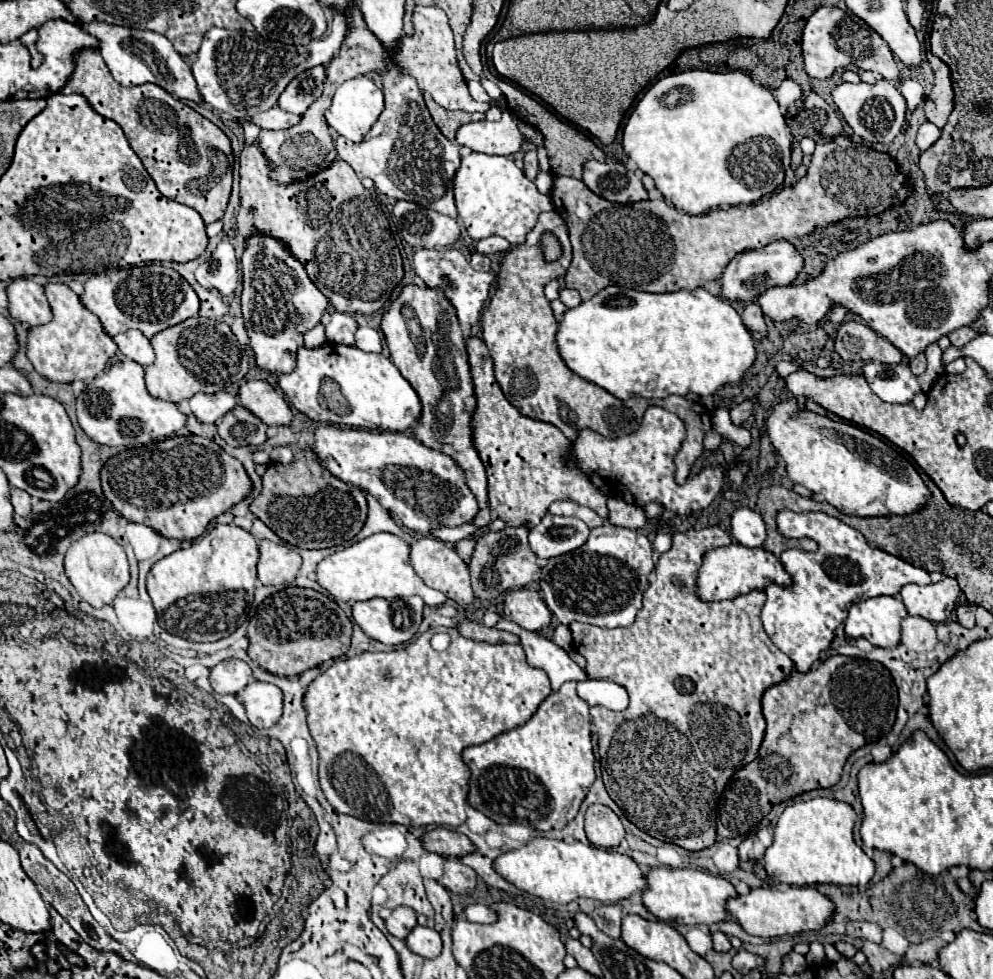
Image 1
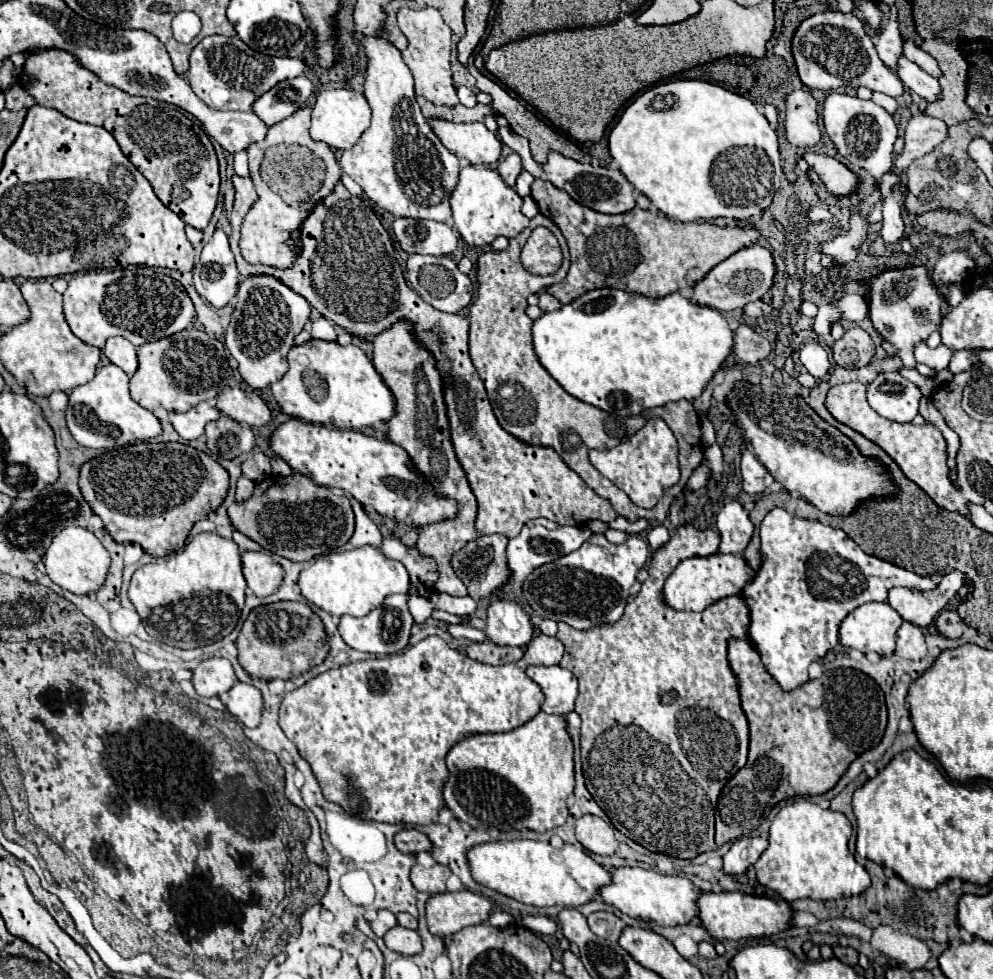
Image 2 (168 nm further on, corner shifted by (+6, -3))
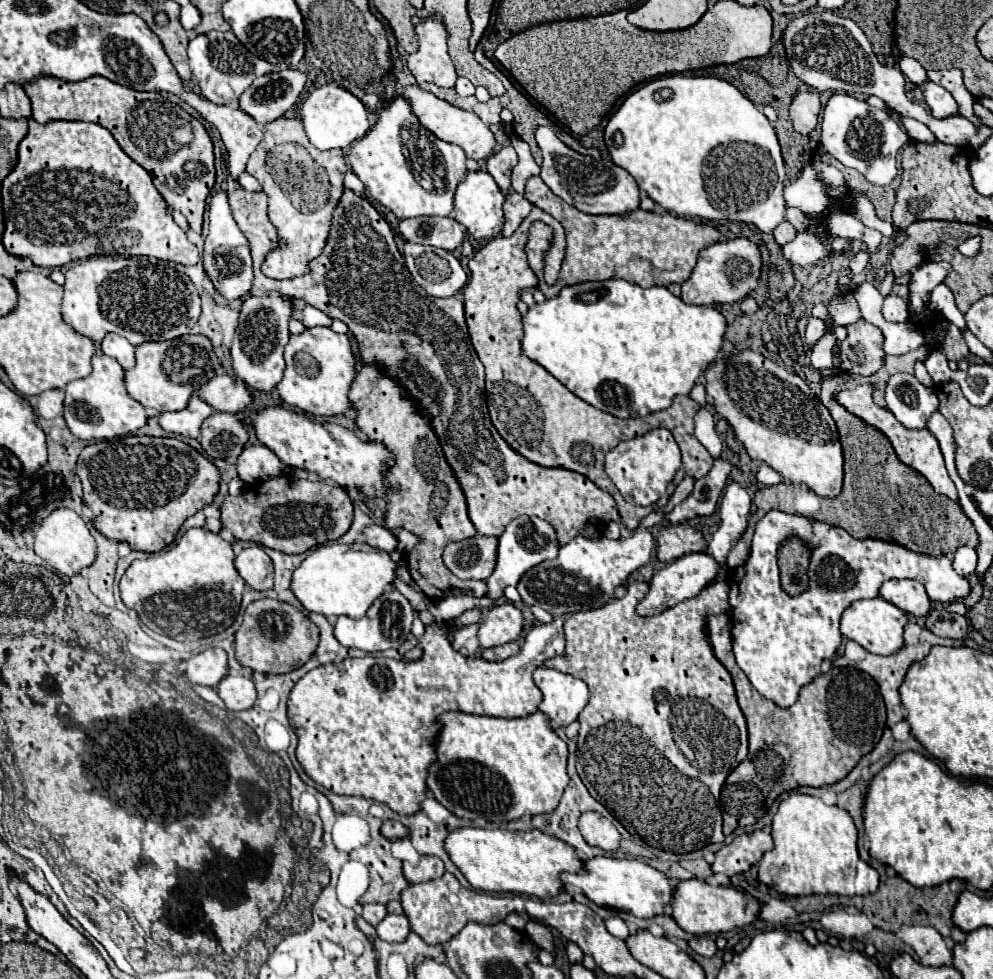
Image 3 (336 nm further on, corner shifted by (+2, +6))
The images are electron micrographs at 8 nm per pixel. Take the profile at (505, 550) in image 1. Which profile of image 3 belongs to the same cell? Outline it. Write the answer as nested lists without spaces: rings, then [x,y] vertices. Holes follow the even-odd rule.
[[[474,535],[470,539],[448,543],[444,549],[444,563],[458,579],[486,581],[496,567],[498,537]]]

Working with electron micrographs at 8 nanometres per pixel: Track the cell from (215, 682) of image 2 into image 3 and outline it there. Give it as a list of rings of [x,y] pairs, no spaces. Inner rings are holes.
[[[206,649],[186,661],[186,675],[196,685],[216,687],[228,675],[228,655],[224,649]]]

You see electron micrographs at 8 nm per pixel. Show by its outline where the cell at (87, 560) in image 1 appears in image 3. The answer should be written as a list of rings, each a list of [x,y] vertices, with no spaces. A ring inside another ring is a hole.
[[[62,507],[62,509],[52,511],[52,515],[48,515],[48,519],[44,519],[44,523],[40,525],[40,531],[36,533],[36,541],[34,541],[34,551],[60,575],[72,577],[72,575],[82,573],[94,563],[96,539],[92,537],[90,529],[86,527],[86,523],[76,511]]]

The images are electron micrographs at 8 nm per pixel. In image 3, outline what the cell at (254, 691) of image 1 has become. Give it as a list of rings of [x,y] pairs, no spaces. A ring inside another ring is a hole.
[[[228,675],[218,685],[218,695],[226,703],[226,709],[236,713],[250,709],[258,697],[254,681],[244,675]]]

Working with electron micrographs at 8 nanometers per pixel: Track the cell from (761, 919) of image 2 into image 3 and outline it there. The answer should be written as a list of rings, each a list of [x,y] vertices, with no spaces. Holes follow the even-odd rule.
[[[690,879],[690,881],[680,881],[678,887],[674,889],[672,917],[688,933],[718,935],[718,933],[730,931],[734,927],[748,925],[746,905],[748,905],[748,895],[736,887],[714,887],[700,879]]]

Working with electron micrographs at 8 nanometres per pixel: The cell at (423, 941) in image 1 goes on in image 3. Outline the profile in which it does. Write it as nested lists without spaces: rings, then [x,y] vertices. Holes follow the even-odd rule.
[[[386,915],[386,919],[376,925],[376,931],[380,939],[390,941],[390,943],[400,943],[408,937],[412,929],[406,915]]]

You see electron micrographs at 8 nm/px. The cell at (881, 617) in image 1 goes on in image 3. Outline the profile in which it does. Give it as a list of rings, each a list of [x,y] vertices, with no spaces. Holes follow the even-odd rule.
[[[874,597],[874,599],[858,599],[854,601],[840,619],[840,631],[844,637],[860,643],[864,649],[868,649],[870,653],[876,655],[890,655],[896,649],[900,649],[904,645],[902,639],[902,629],[908,623],[908,617],[902,609],[898,609],[894,603],[882,599],[882,597]]]

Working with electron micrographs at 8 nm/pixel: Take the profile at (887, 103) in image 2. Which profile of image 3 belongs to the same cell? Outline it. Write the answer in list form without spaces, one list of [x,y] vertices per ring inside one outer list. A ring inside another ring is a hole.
[[[888,109],[892,115],[898,115],[898,119],[902,121],[902,125],[904,125],[904,129],[906,129],[906,133],[914,139],[914,141],[926,141],[926,143],[932,143],[936,137],[932,135],[932,131],[924,125],[924,123],[920,123],[920,121],[916,121],[916,119],[910,119],[910,117],[904,117],[904,115],[900,115],[900,113],[896,113],[894,109]]]

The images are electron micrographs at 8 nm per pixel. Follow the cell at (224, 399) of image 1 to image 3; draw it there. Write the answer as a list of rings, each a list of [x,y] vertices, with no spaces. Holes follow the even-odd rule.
[[[194,395],[186,409],[162,413],[160,415],[160,425],[162,425],[162,429],[178,433],[178,435],[198,437],[204,419],[210,417],[212,413],[214,413],[214,409],[208,403],[204,403],[198,395]]]

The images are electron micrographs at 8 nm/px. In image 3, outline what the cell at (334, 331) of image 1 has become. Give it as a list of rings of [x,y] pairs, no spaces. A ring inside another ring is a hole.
[[[306,307],[304,309],[304,321],[302,321],[306,327],[330,327],[332,325],[332,319],[324,313],[324,311],[320,311],[320,309],[316,309],[316,307]]]

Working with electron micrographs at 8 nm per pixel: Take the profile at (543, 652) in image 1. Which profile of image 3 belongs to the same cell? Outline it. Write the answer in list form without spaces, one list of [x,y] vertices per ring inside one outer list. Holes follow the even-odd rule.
[[[542,665],[534,671],[534,681],[544,695],[538,709],[558,725],[570,725],[588,703],[588,685],[578,677]]]

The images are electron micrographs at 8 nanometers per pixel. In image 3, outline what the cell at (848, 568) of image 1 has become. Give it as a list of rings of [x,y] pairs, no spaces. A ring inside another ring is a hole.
[[[780,509],[768,511],[758,521],[752,553],[744,569],[744,575],[740,567],[736,573],[728,573],[726,579],[730,585],[736,663],[748,675],[754,689],[780,707],[790,707],[798,691],[820,673],[820,663],[830,659],[840,647],[842,633],[838,623],[844,609],[856,599],[878,597],[884,581],[894,577],[916,579],[926,587],[932,601],[942,603],[970,593],[968,581],[956,575],[946,555],[928,557],[880,539],[854,539],[838,525]],[[794,535],[810,547],[810,563],[808,589],[790,597],[780,583],[778,549]]]

